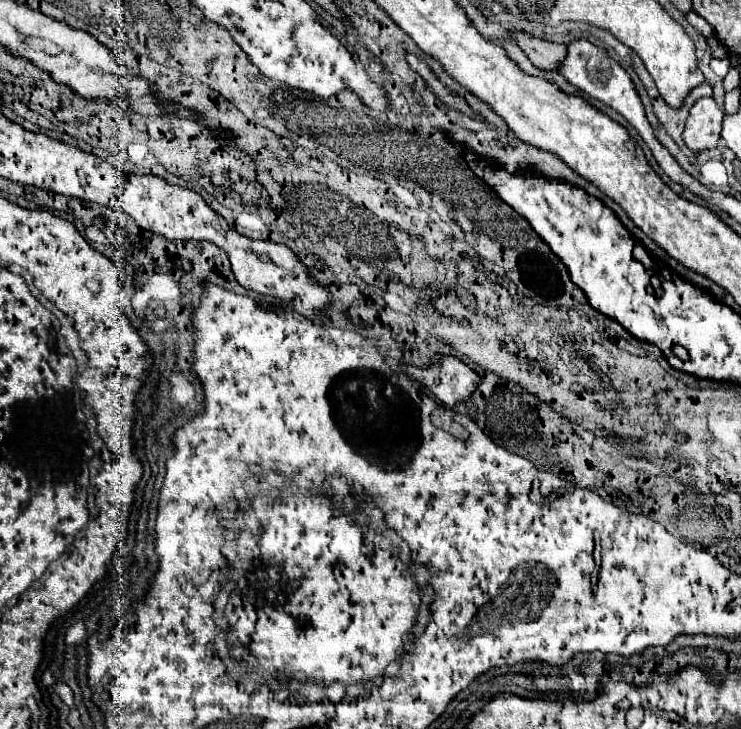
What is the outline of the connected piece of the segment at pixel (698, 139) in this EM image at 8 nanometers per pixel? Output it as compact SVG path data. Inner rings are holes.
M712 97L698 99L690 109L690 115L686 119L686 129L682 135L688 149L702 151L716 147L720 139L722 117L724 113L718 109Z

